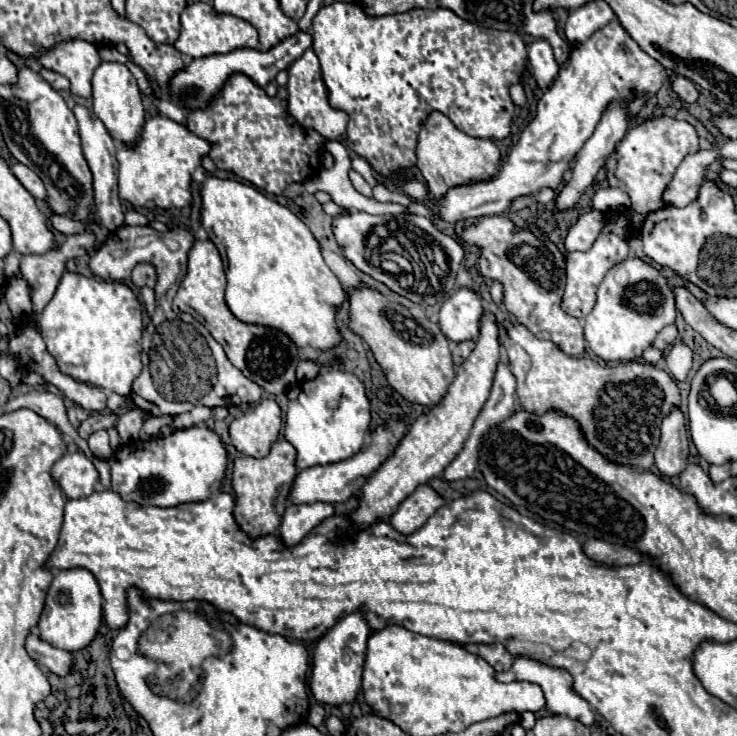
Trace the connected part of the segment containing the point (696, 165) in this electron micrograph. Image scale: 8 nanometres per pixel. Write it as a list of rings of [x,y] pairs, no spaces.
[[[698,150],[696,154],[688,154],[688,158],[682,160],[674,180],[664,192],[664,200],[672,206],[686,206],[698,196],[700,182],[704,178],[704,172],[710,162],[714,162],[718,156],[718,150]]]

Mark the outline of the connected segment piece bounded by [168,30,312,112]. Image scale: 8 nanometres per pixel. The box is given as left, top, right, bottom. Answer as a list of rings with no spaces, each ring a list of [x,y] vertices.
[[[298,30],[294,36],[284,38],[282,42],[278,42],[276,46],[272,46],[266,52],[252,50],[252,48],[238,48],[238,50],[232,50],[228,54],[212,54],[212,56],[204,56],[204,58],[194,58],[186,68],[178,70],[170,78],[168,96],[180,108],[188,108],[190,112],[192,110],[204,110],[220,94],[220,90],[224,88],[224,84],[228,82],[228,78],[232,74],[240,72],[240,74],[248,76],[252,82],[256,82],[260,88],[264,88],[264,86],[268,86],[268,82],[272,82],[276,78],[278,72],[288,70],[288,66],[296,58],[300,58],[300,54],[304,54],[304,50],[308,50],[310,46],[312,46],[312,34]]]

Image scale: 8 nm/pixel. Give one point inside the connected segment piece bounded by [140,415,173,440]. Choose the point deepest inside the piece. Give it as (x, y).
(151, 429)

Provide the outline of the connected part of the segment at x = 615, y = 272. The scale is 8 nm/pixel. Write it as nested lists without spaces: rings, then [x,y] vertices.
[[[626,258],[606,272],[596,306],[584,320],[584,336],[592,352],[604,362],[628,362],[640,358],[656,334],[676,322],[676,316],[672,284],[664,274],[640,258]]]

